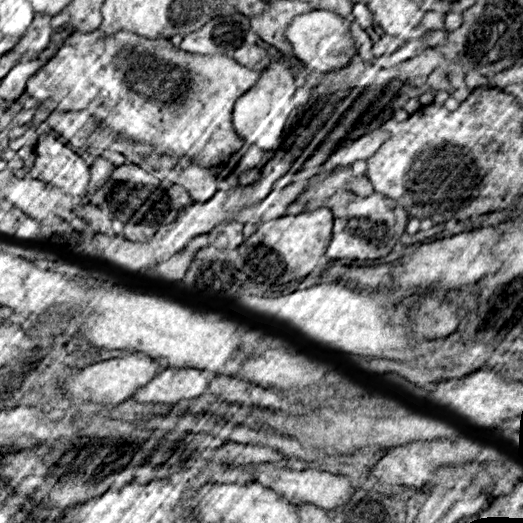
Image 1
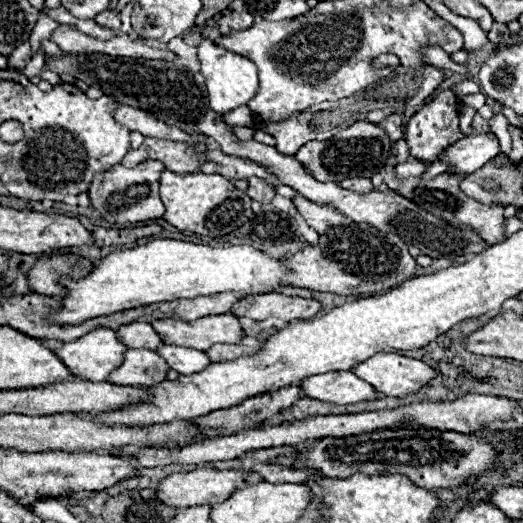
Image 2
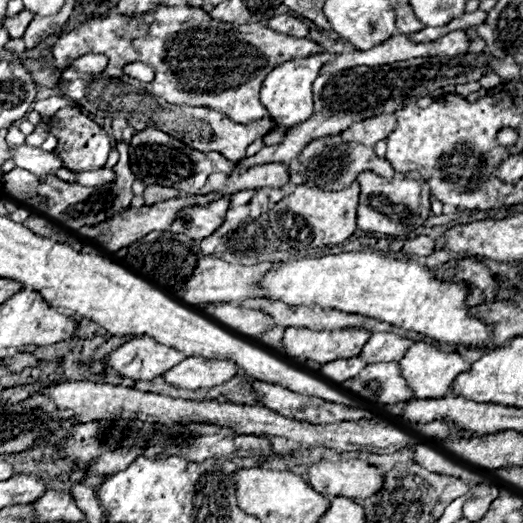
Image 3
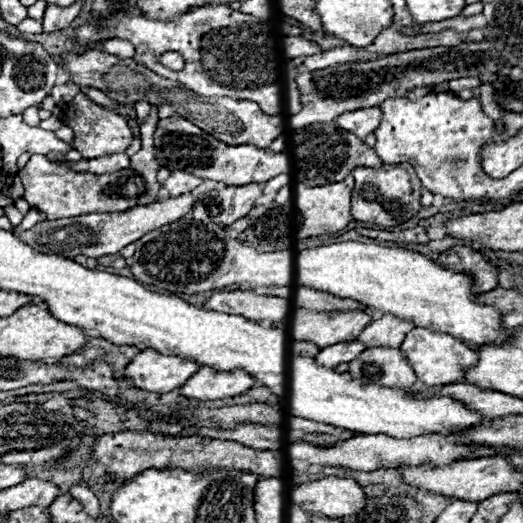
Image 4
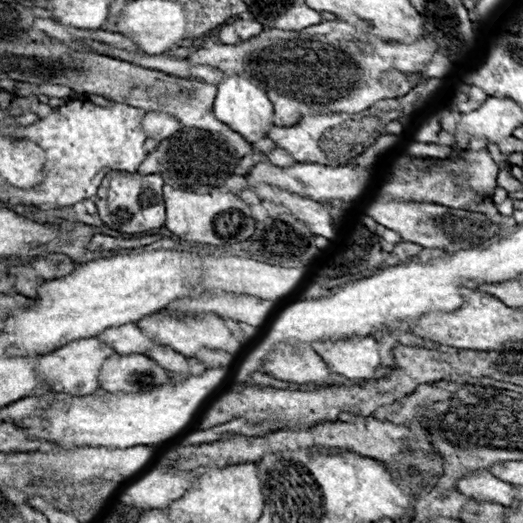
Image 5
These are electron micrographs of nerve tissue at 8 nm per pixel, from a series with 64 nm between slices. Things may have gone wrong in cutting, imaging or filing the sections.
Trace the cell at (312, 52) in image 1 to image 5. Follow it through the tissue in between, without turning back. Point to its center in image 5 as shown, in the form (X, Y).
(153, 24)

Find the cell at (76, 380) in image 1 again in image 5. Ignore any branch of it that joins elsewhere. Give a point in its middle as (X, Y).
(358, 358)

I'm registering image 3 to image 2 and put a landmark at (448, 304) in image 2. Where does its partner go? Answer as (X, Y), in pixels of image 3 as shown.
(82, 290)

